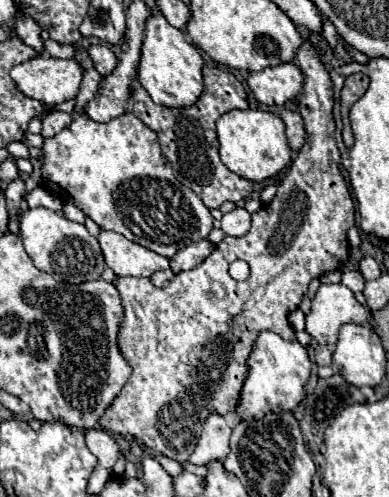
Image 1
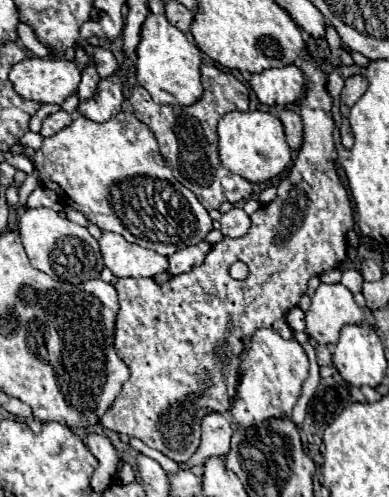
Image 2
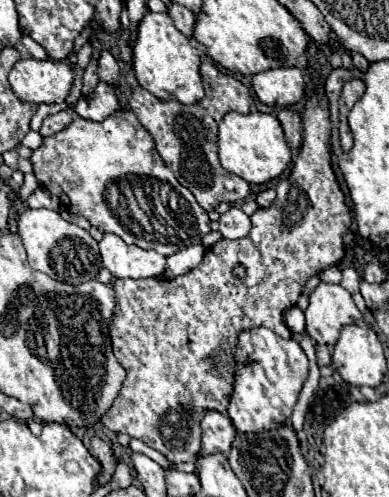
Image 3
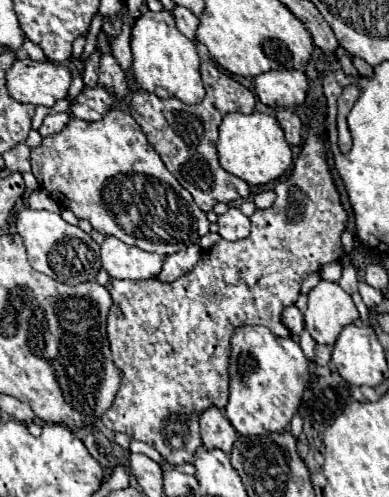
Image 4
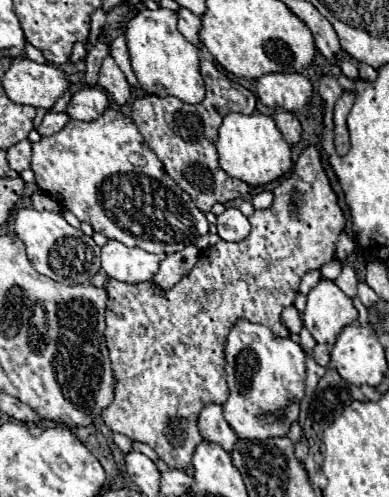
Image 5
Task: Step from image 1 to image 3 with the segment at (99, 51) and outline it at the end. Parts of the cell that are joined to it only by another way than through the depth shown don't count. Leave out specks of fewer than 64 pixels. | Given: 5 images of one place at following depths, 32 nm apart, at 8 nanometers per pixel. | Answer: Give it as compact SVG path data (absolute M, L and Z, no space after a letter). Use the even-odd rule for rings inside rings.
M100 50L96 52L98 58L98 76L102 82L110 82L110 84L118 84L120 82L120 66L116 62L116 58L108 52L108 50Z

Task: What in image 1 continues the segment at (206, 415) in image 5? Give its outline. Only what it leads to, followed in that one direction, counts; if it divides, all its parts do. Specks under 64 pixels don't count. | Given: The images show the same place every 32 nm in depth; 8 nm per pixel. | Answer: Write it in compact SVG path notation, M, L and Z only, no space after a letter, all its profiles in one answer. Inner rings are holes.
M212 414L206 420L200 440L188 460L198 466L208 466L210 462L222 462L224 456L228 456L228 452L230 452L230 448L228 448L230 432L232 430L226 424L226 420L220 414Z

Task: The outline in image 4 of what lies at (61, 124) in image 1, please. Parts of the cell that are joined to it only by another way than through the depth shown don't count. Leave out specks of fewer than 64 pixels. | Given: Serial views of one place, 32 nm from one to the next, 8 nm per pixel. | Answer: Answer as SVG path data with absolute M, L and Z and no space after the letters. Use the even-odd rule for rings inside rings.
M60 112L60 114L48 114L40 126L40 134L42 136L52 136L56 132L60 132L68 122L70 122L72 114L70 112Z

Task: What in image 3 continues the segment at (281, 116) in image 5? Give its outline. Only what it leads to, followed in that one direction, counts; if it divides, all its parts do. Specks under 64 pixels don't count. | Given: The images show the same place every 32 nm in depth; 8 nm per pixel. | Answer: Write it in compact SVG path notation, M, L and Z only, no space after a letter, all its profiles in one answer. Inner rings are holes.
M280 110L278 112L278 120L282 122L284 134L286 134L286 142L292 148L298 148L302 144L302 120L298 116L298 112L294 110Z

